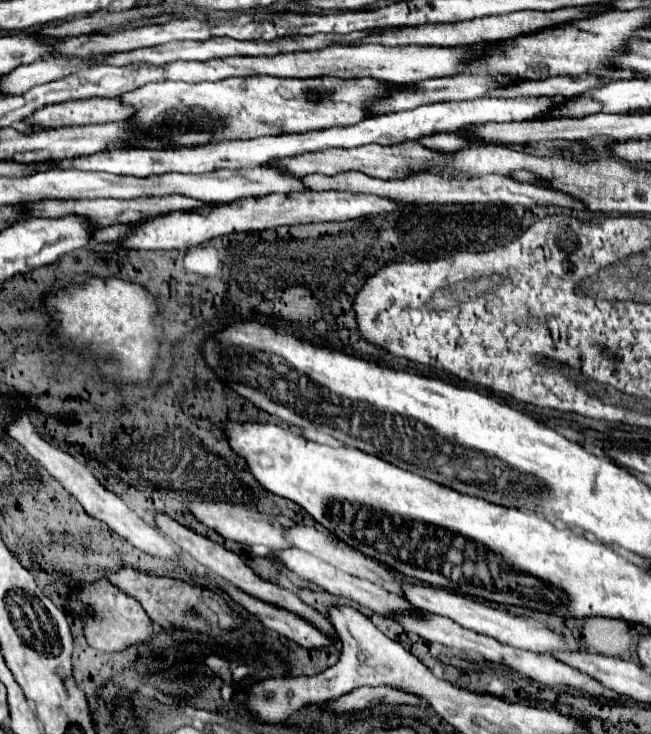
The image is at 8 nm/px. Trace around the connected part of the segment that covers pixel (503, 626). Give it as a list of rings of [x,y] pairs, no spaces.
[[[401,581],[401,591],[405,595],[405,599],[417,607],[417,609],[423,609],[423,611],[431,611],[435,615],[443,615],[443,617],[449,617],[453,619],[455,623],[463,625],[465,629],[471,629],[475,633],[483,633],[483,635],[489,635],[489,637],[495,637],[497,641],[501,643],[509,643],[513,647],[519,647],[519,649],[527,649],[527,651],[535,651],[535,653],[551,653],[555,649],[559,651],[567,651],[567,649],[573,649],[573,643],[571,641],[565,641],[563,637],[555,635],[553,631],[547,631],[547,629],[537,629],[533,625],[529,625],[527,621],[523,621],[521,617],[511,617],[509,613],[505,613],[505,609],[497,609],[497,607],[491,607],[491,605],[485,605],[481,601],[475,601],[473,597],[469,595],[463,595],[463,593],[453,593],[451,589],[443,589],[443,587],[431,587],[427,583],[409,583],[409,581]]]

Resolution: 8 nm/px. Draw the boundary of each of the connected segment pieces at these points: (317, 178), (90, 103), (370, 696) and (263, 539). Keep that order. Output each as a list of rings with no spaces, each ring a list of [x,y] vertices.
[[[347,171],[341,175],[305,175],[303,183],[311,189],[311,191],[353,191],[353,193],[369,193],[369,195],[379,195],[379,197],[389,197],[395,201],[407,201],[407,203],[479,203],[479,205],[491,205],[491,203],[503,203],[503,205],[523,205],[523,207],[531,207],[531,205],[557,205],[557,207],[567,207],[567,209],[575,209],[575,211],[587,211],[587,205],[583,205],[581,199],[567,195],[563,191],[555,191],[555,189],[543,189],[537,185],[525,185],[525,183],[517,183],[511,181],[509,177],[503,179],[501,175],[485,175],[485,177],[477,177],[477,179],[449,179],[443,175],[433,175],[433,173],[425,173],[425,175],[415,175],[415,177],[407,177],[401,181],[383,181],[383,179],[373,179],[369,175],[363,175],[359,171]]]
[[[93,97],[93,99],[79,99],[79,101],[67,101],[57,103],[39,109],[29,119],[25,119],[25,125],[43,127],[43,129],[55,129],[55,127],[67,127],[67,125],[91,125],[91,123],[109,123],[109,121],[123,121],[133,115],[135,109],[121,103],[121,99],[107,99],[107,97]]]
[[[361,687],[361,689],[355,689],[347,695],[343,695],[339,701],[333,701],[329,705],[329,711],[333,713],[349,713],[349,711],[361,711],[365,707],[371,707],[375,703],[411,703],[411,705],[421,705],[423,699],[411,695],[411,693],[405,693],[405,691],[399,691],[395,687]]]
[[[187,501],[187,509],[193,513],[193,517],[197,521],[201,521],[205,527],[217,531],[223,539],[231,539],[231,541],[237,541],[243,545],[265,545],[275,551],[291,547],[291,545],[287,545],[287,541],[283,539],[283,533],[281,533],[283,527],[293,523],[287,517],[259,513],[253,509],[245,509],[245,507],[231,505],[231,503],[219,503],[219,501]]]

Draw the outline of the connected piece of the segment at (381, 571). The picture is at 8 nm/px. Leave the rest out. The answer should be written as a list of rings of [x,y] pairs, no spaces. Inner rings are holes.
[[[295,523],[295,525],[291,525],[291,527],[285,529],[285,539],[287,539],[293,547],[297,547],[297,549],[309,553],[309,555],[319,557],[319,559],[323,559],[325,563],[329,563],[329,565],[333,565],[333,567],[337,567],[337,569],[341,569],[341,571],[347,571],[347,573],[351,573],[351,575],[355,575],[355,577],[369,579],[369,581],[381,585],[385,591],[395,593],[395,595],[401,595],[401,591],[399,591],[399,581],[395,579],[395,575],[393,575],[387,567],[381,567],[381,563],[379,563],[377,559],[363,555],[363,553],[361,553],[359,549],[355,549],[355,547],[349,547],[347,543],[343,543],[341,539],[337,539],[333,533],[329,533],[329,531],[323,529],[323,527],[305,525],[305,523]]]

